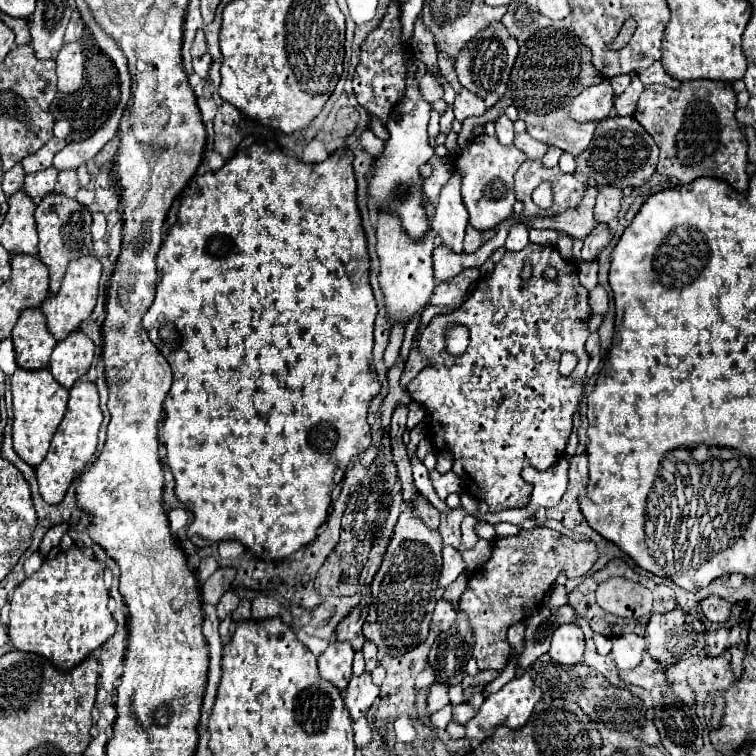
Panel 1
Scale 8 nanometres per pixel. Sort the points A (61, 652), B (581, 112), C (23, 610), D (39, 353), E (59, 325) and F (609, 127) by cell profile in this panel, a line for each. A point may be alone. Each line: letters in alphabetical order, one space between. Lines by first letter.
A C
B
D
E
F

